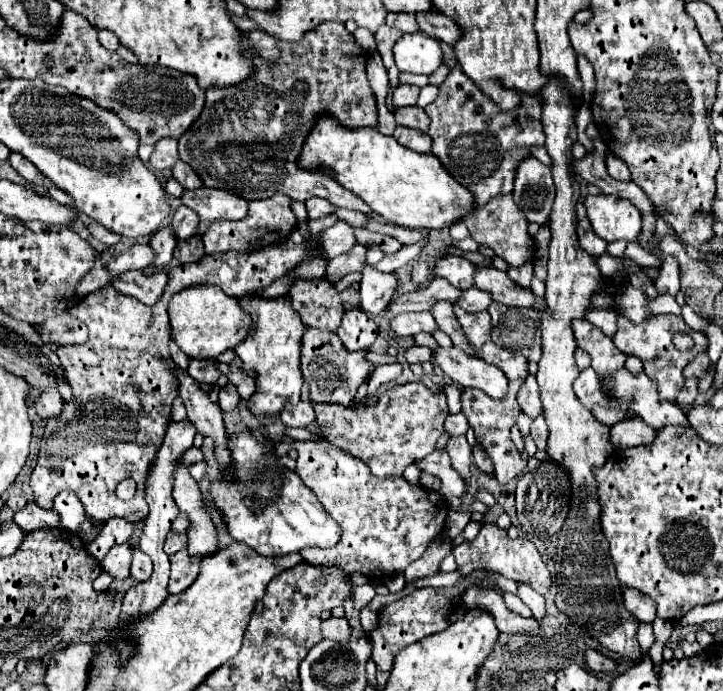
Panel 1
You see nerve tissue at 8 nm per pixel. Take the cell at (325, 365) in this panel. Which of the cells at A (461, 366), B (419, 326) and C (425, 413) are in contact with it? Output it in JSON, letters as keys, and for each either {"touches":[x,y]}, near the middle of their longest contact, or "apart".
{"A":"apart","B":"apart","C":{"touches":[333,403]}}

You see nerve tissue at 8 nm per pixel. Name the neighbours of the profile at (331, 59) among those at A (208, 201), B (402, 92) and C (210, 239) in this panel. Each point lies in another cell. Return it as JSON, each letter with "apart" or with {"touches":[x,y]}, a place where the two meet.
{"A":{"touches":[228,190]},"B":"apart","C":{"touches":[271,194]}}

